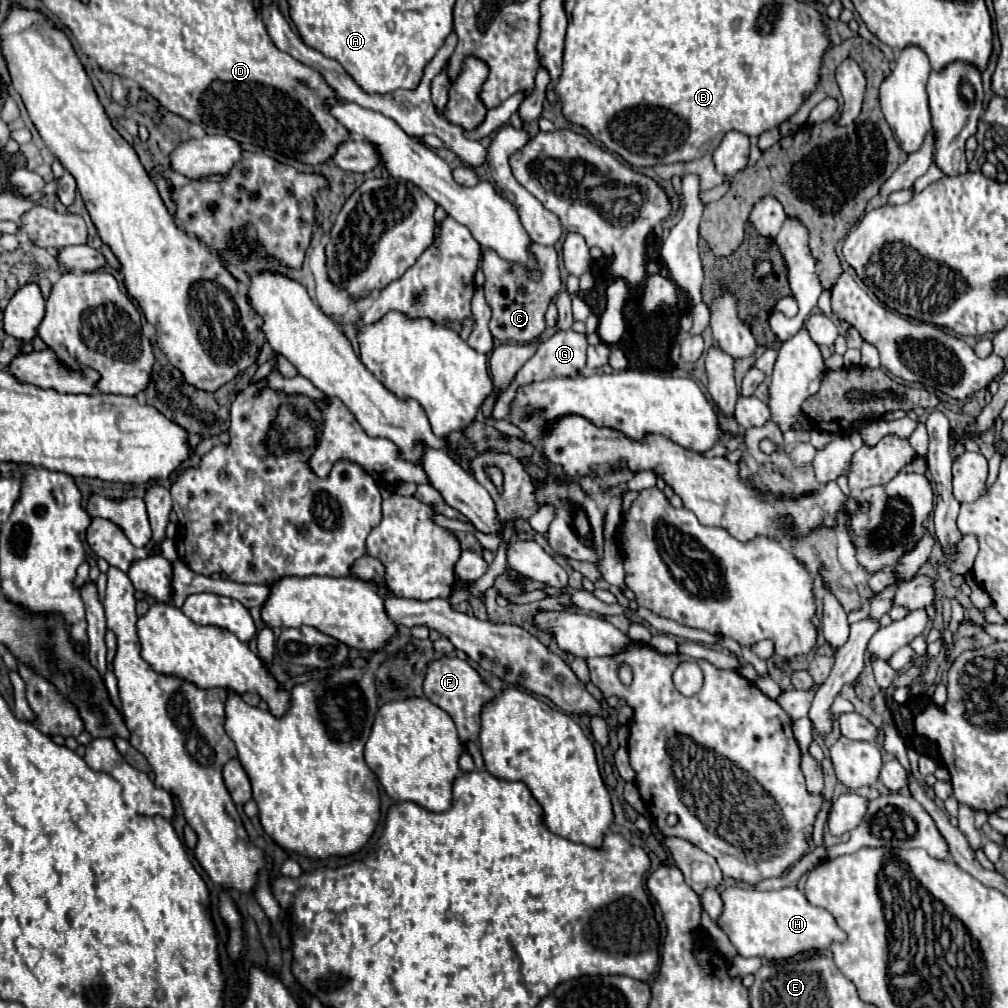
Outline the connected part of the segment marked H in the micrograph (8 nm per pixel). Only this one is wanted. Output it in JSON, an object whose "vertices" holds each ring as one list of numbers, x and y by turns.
{"vertices":[[728,887,720,893,724,903,718,917,718,927,728,935,738,955,762,959,788,959,798,951,828,949,834,941,844,941,846,933,836,925,836,919,820,907,814,907,798,887,778,891,758,891,754,887]]}

